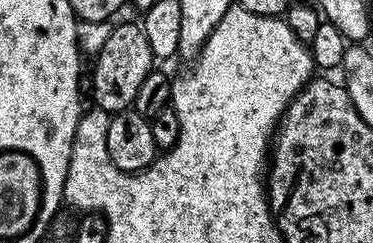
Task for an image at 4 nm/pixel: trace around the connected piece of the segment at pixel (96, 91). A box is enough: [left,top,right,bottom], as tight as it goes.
[91,24,153,115]

